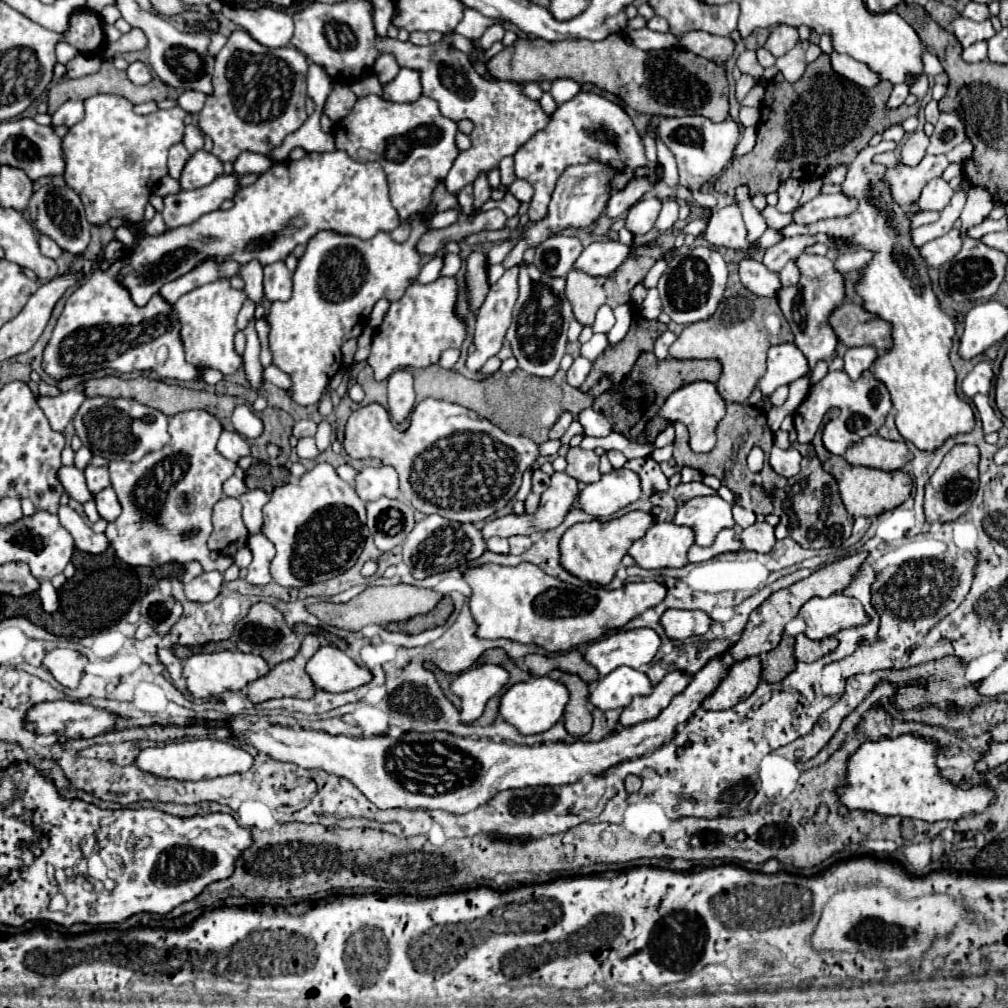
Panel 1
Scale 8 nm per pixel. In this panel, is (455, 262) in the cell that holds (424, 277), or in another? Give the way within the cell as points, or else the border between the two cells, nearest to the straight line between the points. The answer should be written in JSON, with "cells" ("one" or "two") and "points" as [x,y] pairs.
{"cells":"two","points":[[442,276],[441,273],[444,265],[444,255]]}

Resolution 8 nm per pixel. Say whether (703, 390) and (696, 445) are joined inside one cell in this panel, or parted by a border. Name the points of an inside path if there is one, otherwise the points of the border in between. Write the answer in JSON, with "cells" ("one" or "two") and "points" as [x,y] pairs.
{"cells":"one","points":[[699,418]]}

